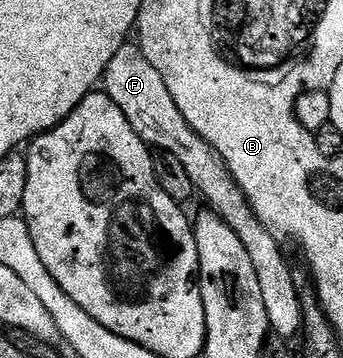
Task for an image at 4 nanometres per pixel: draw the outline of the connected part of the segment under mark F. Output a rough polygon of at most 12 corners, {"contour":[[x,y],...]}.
{"contour":[[126,42],[102,90],[149,147],[170,152],[242,240],[268,329],[292,340],[302,290],[228,165],[186,124],[166,80]]}

